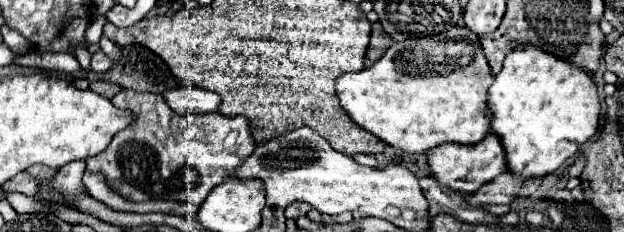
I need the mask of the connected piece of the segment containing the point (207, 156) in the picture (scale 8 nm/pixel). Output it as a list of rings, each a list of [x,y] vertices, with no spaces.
[[[119,90],[111,102],[129,110],[135,116],[135,122],[117,132],[105,152],[89,158],[87,168],[105,174],[113,190],[125,200],[175,200],[199,206],[209,190],[225,182],[229,170],[239,166],[255,150],[245,116],[227,118],[215,112],[181,116],[175,112],[173,128],[173,110],[169,110],[161,94]]]

